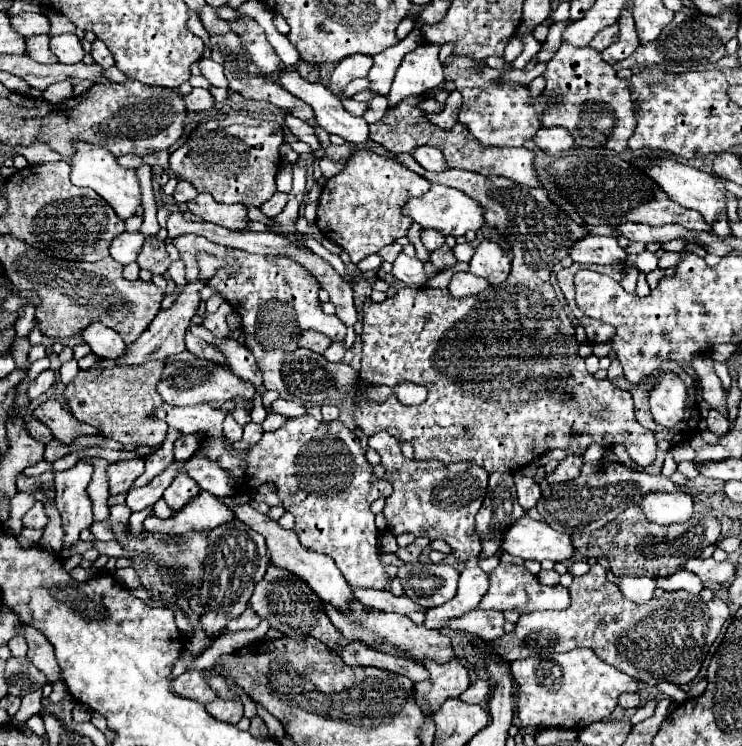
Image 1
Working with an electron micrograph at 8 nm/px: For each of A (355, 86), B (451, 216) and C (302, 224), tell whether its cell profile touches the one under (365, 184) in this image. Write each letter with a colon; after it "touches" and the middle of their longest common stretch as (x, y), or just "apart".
A: apart
B: touches (408, 199)
C: touches (319, 229)

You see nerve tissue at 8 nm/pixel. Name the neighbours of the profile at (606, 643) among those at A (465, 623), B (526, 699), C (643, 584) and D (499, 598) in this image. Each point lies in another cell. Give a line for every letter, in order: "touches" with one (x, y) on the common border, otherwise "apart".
A: touches (496, 638)
B: touches (584, 648)
C: touches (631, 600)
D: touches (552, 609)

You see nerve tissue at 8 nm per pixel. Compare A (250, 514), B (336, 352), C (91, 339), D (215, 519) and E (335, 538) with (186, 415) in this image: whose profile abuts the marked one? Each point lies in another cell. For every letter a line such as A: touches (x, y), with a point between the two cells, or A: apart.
A: apart
B: apart
C: apart
D: apart
E: touches (212, 434)

